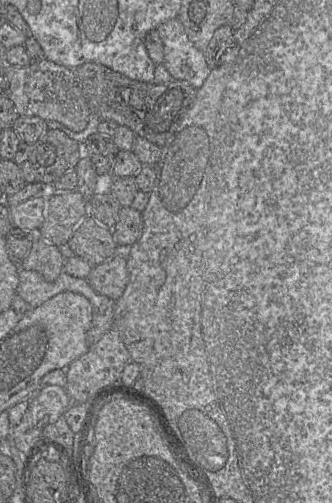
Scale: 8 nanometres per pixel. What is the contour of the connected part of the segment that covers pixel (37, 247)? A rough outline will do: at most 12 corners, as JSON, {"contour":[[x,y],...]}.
{"contour":[[37,238],[20,268],[54,282],[65,271],[59,247]]}

